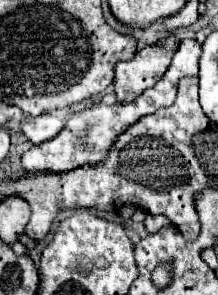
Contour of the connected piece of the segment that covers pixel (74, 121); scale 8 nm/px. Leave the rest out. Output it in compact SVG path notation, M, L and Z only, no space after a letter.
M182 39L178 43L178 49L172 57L172 63L166 71L166 75L150 89L146 89L136 101L132 103L114 103L114 105L94 105L88 109L88 117L82 115L72 115L62 129L60 135L54 139L32 147L22 155L22 169L28 173L38 173L38 171L52 171L52 173L64 173L72 171L82 165L92 165L100 163L106 157L106 151L110 143L114 141L116 135L126 131L126 127L134 121L138 121L142 115L154 113L158 107L168 107L174 103L176 97L176 83L184 75L198 75L198 59L200 59L200 43L196 39Z

